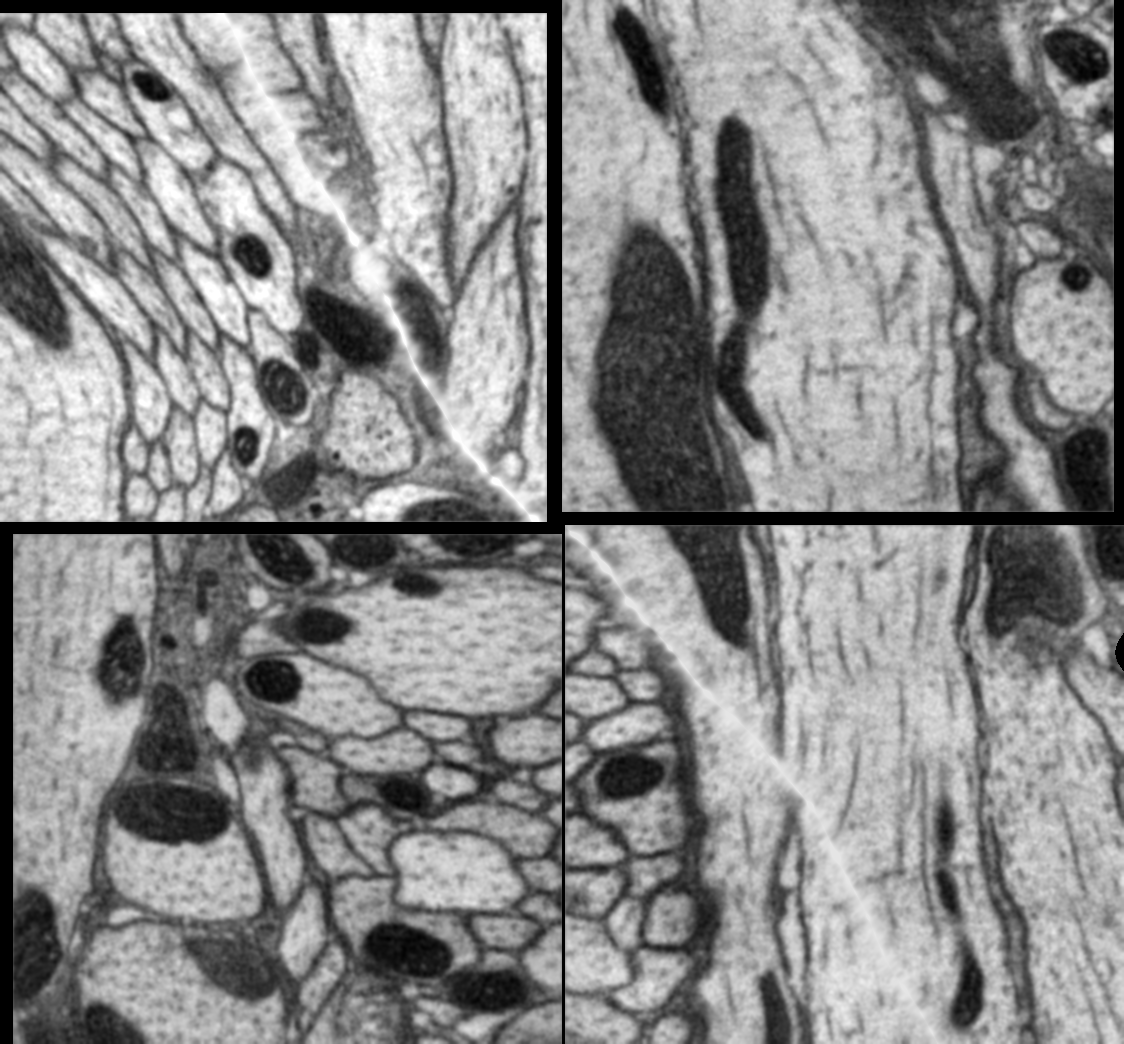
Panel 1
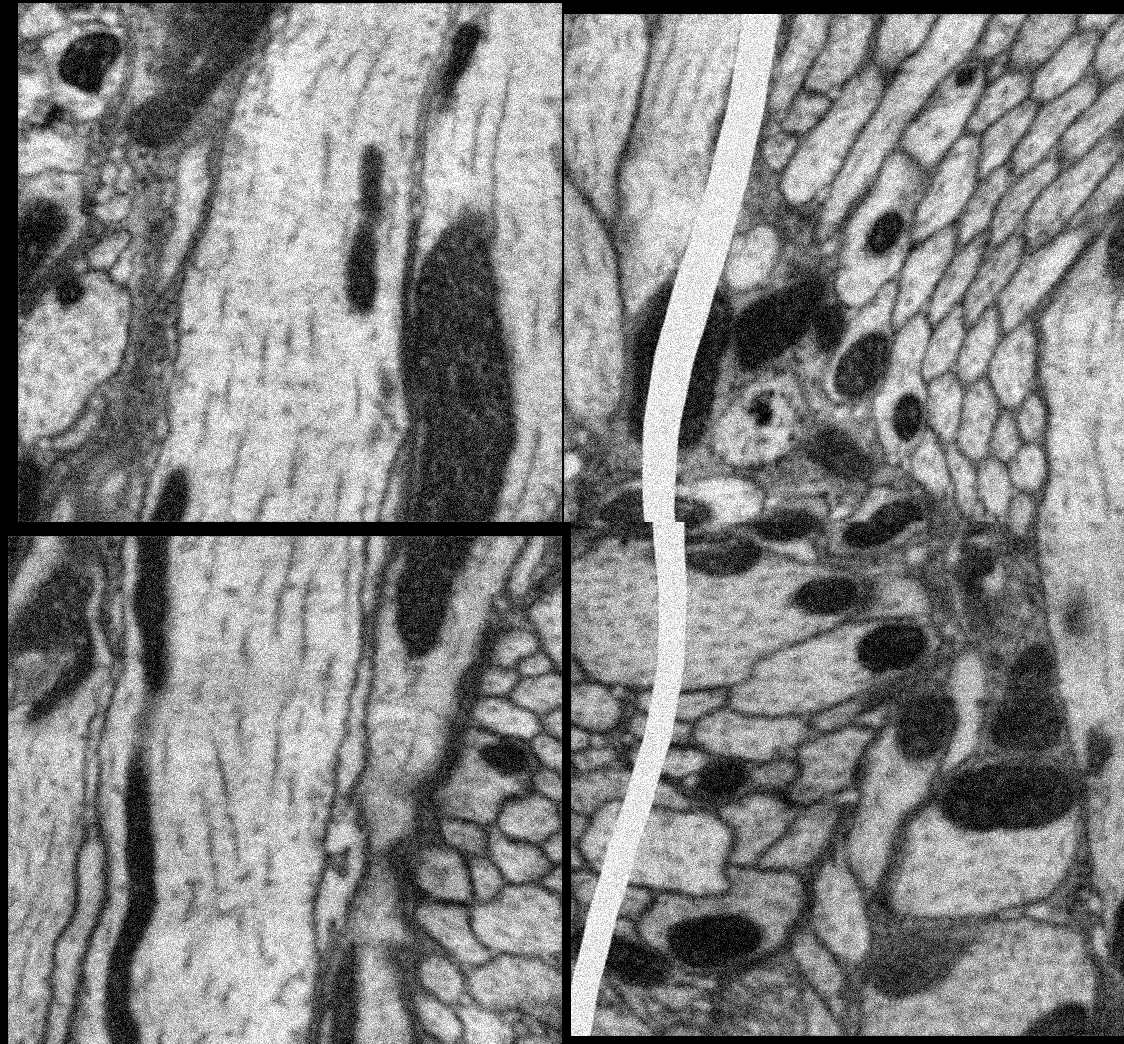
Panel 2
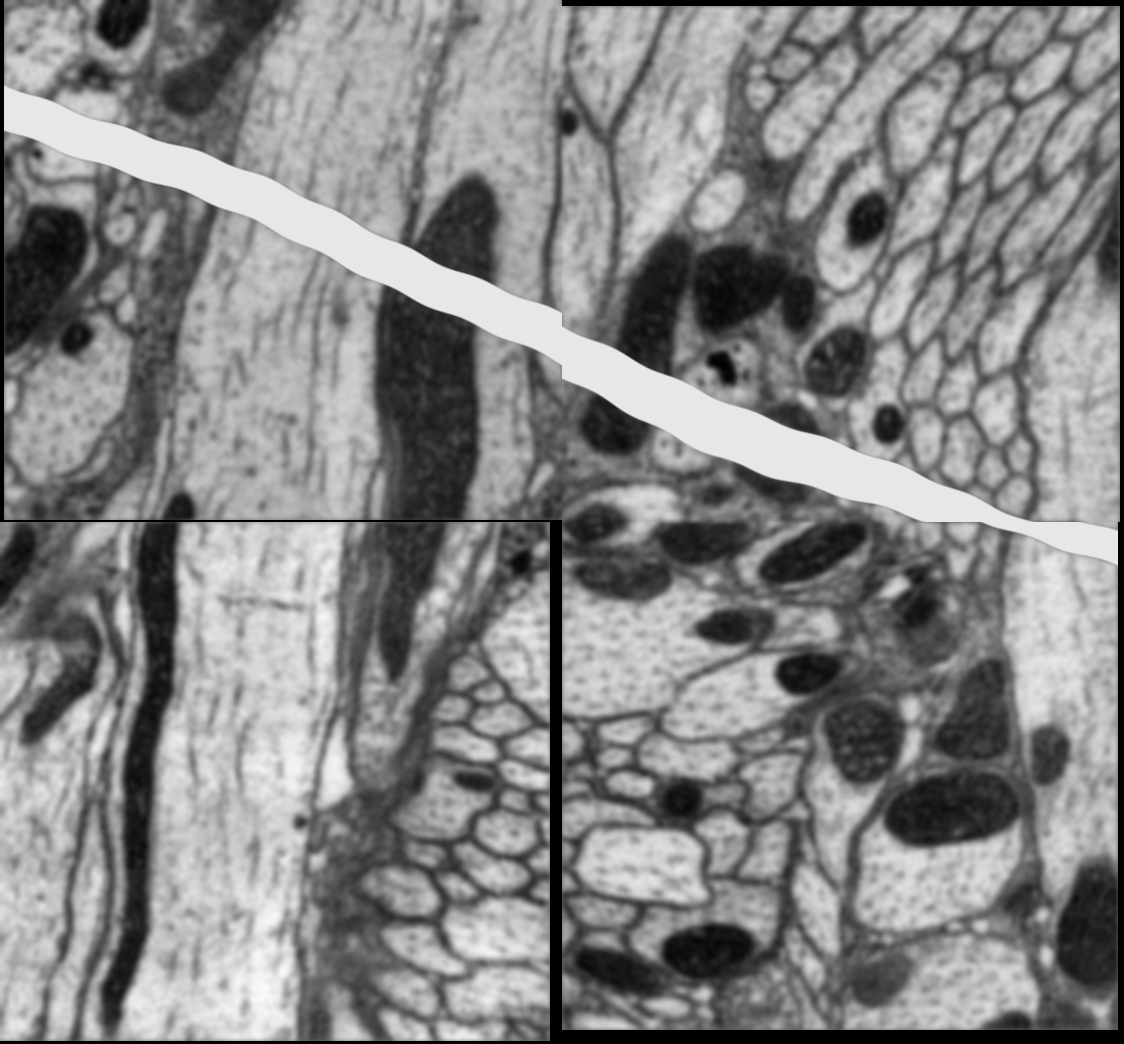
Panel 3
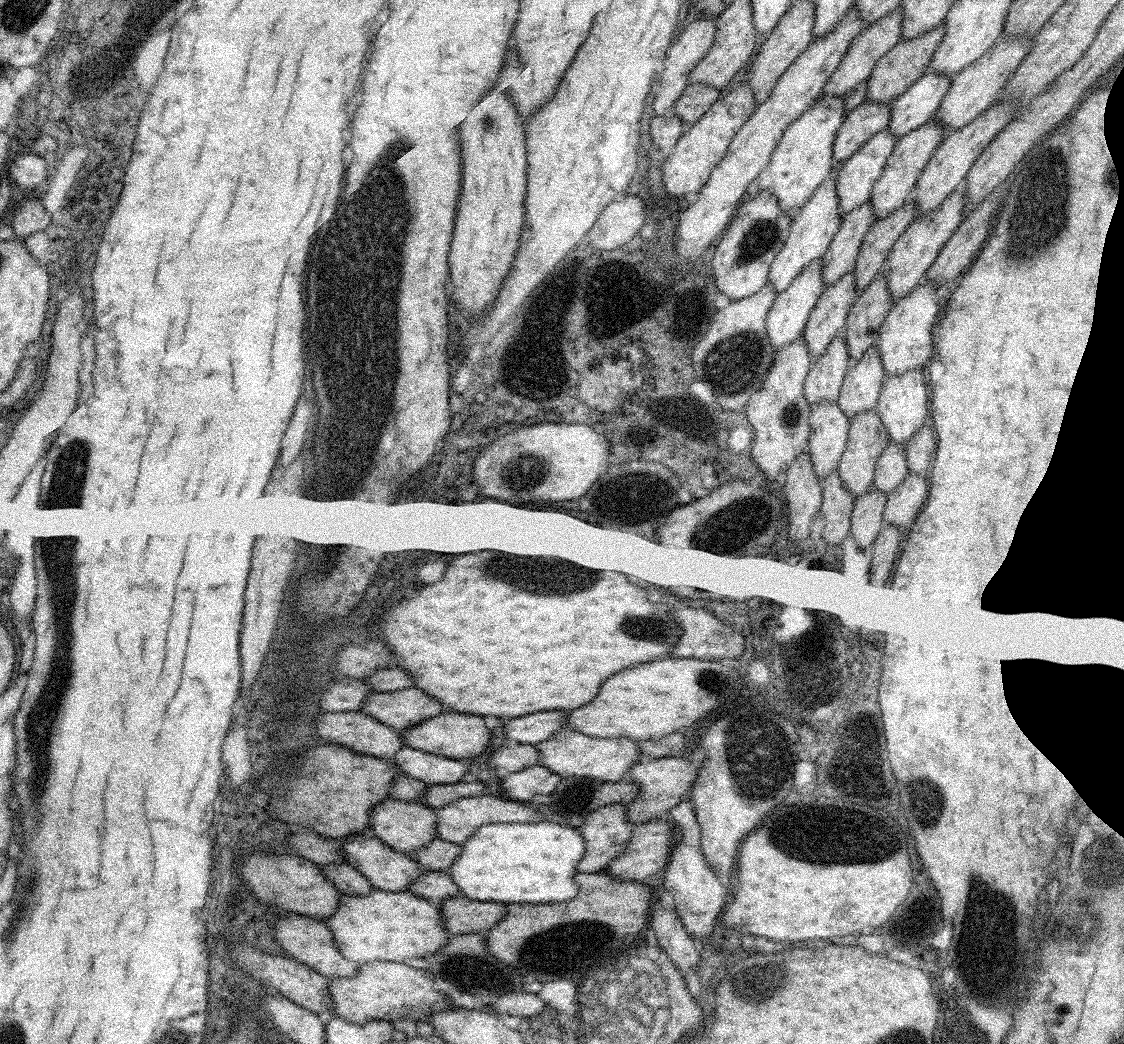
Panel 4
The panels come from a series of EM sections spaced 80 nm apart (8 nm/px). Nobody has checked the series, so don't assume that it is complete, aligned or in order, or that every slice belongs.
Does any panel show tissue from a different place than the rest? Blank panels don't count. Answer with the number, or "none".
none

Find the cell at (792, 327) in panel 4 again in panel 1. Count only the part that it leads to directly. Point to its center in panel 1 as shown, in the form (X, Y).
(222, 299)

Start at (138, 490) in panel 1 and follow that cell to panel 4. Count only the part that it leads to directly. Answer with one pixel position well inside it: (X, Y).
(903, 504)

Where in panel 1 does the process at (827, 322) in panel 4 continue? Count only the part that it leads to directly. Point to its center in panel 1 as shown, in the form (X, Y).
(184, 297)

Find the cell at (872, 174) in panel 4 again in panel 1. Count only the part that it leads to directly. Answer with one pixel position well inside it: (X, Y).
(117, 148)

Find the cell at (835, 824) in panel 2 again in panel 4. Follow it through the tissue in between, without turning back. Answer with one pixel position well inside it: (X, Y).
(647, 855)

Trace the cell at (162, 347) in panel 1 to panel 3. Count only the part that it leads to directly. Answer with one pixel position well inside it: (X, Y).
(954, 397)

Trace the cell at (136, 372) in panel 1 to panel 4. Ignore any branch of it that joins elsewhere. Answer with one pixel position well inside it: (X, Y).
(903, 405)

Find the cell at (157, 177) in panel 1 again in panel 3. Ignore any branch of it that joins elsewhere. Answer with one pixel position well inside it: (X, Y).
(924, 201)

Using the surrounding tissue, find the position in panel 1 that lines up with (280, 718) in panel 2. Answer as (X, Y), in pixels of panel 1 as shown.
(834, 699)

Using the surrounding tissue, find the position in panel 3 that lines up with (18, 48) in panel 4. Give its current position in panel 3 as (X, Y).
(124, 55)

